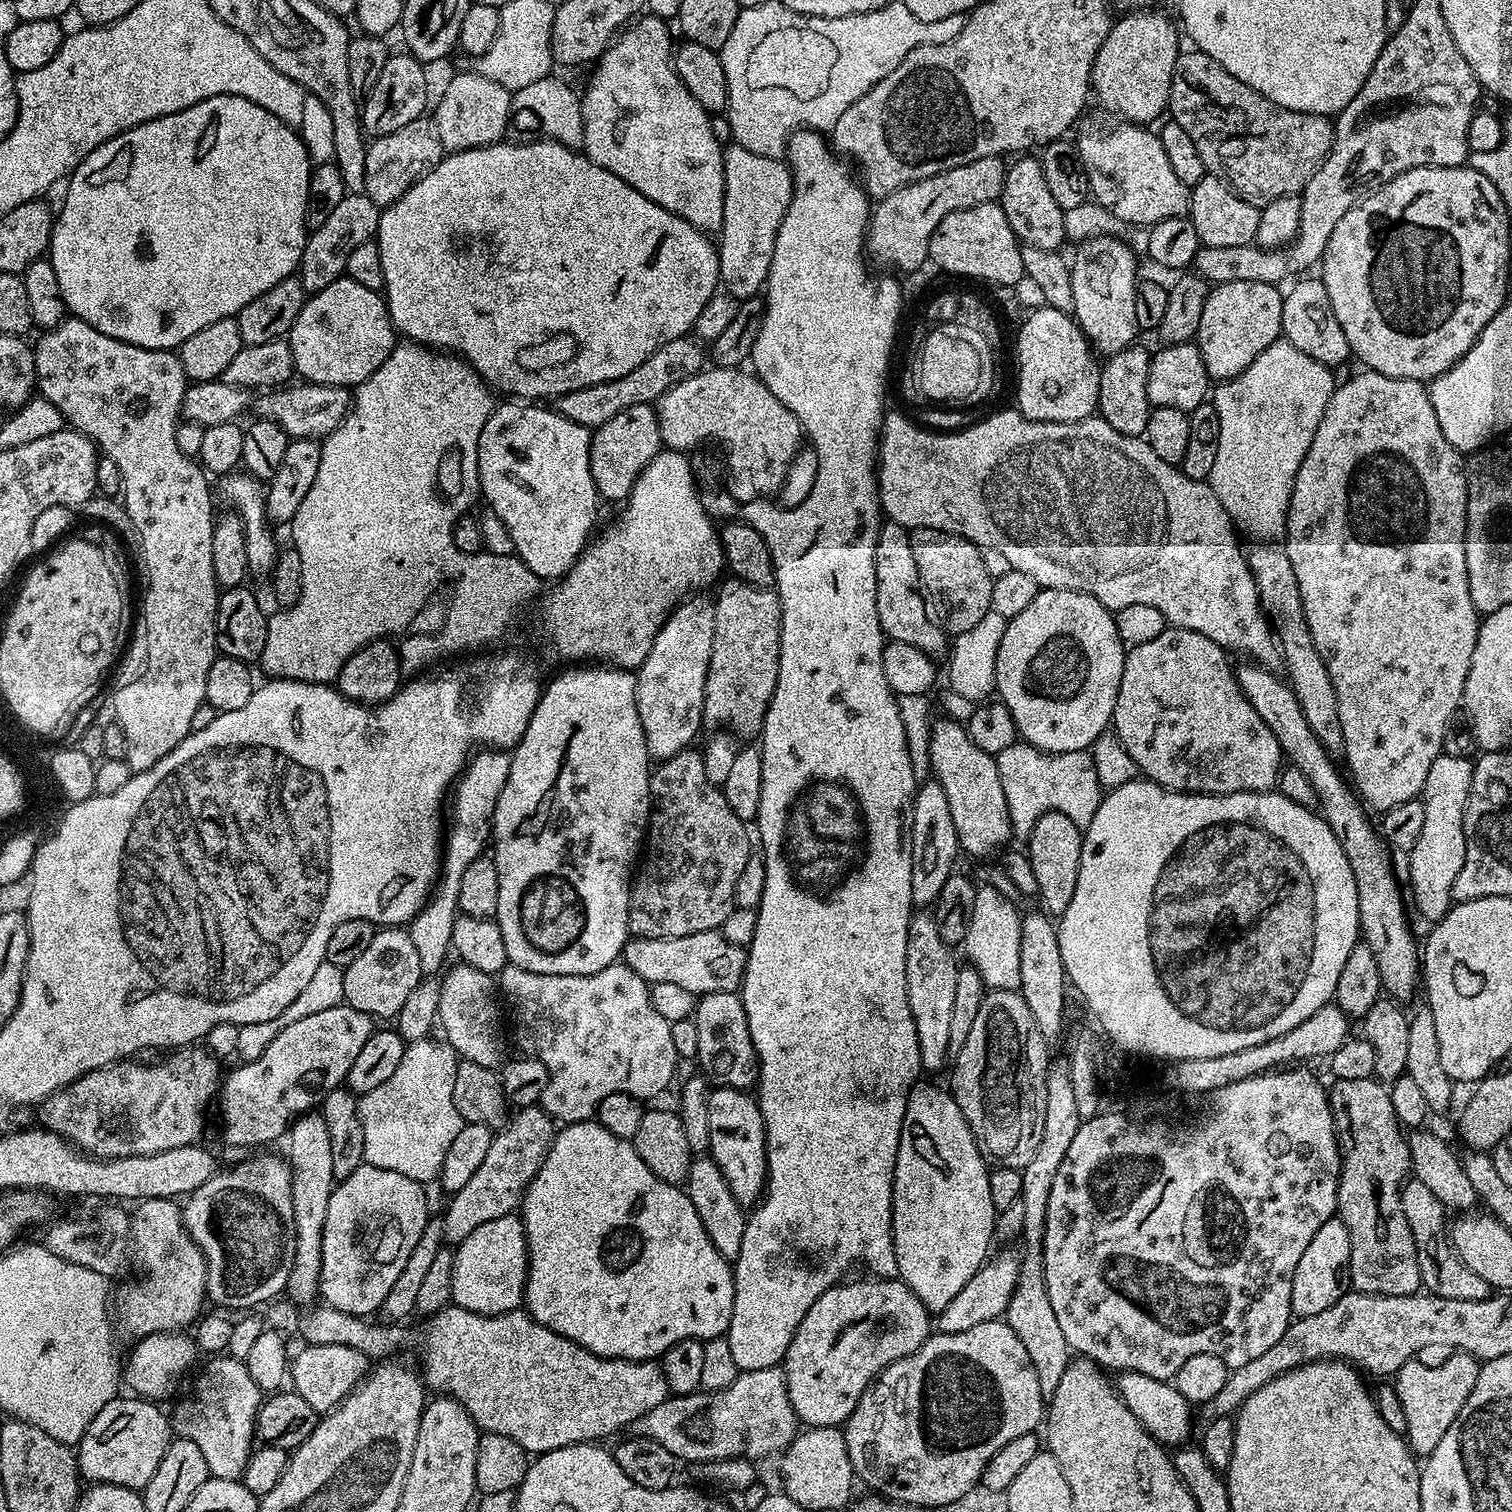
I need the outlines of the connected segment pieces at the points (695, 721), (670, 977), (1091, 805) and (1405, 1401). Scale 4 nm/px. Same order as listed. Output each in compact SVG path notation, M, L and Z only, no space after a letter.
M692 594L681 600L658 630L654 646L650 646L650 654L646 654L635 673L638 718L642 718L648 754L653 761L669 760L674 754L683 752L700 732L700 724L704 720L704 691L710 666L710 650L714 650L715 613L715 603L709 597L707 600L704 594Z
M723 931L686 934L686 938L629 939L622 953L623 963L647 980L649 985L658 982L678 982L682 990L690 990L697 997L711 992L736 992L744 981L746 952L741 945L726 942Z
M1017 742L1006 746L1006 750L1002 750L995 758L998 778L1002 778L1002 794L1006 794L1006 806L1010 814L1013 837L1026 838L1034 830L1038 818L1042 818L1042 814L1047 812L1066 814L1066 818L1070 818L1070 822L1074 822L1081 830L1088 827L1102 799L1102 787L1091 751L1039 752L1033 744Z
M1455 1352L1436 1367L1428 1367L1420 1360L1406 1362L1394 1376L1394 1387L1402 1410L1406 1413L1406 1439L1417 1457L1427 1458L1442 1442L1442 1434L1450 1430L1450 1422L1458 1418L1458 1410L1470 1398L1474 1382L1478 1382L1481 1361L1468 1352Z

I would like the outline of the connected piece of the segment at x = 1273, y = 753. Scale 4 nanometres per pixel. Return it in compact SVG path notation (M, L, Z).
M1171 626L1151 642L1127 649L1111 727L1126 754L1152 783L1172 792L1201 796L1233 796L1235 792L1266 792L1277 787L1282 771L1278 738L1270 734L1270 726L1258 718L1258 710L1242 694L1233 661L1228 659L1225 648L1210 642L1206 634Z

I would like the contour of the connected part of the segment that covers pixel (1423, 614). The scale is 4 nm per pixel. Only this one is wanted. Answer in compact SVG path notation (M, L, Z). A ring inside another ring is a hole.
M1360 370L1357 376L1349 378L1345 384L1341 383L1333 392L1326 410L1322 414L1322 422L1318 422L1318 430L1314 430L1314 442L1310 442L1310 450L1306 450L1306 458L1302 458L1302 466L1298 466L1298 474L1294 478L1292 497L1288 507L1288 530L1286 533L1286 551L1290 558L1290 566L1294 566L1294 578L1298 578L1298 590L1302 594L1302 606L1306 614L1306 622L1310 626L1310 634L1314 638L1314 646L1330 674L1330 682L1334 686L1334 694L1338 698L1338 722L1342 722L1342 738L1344 747L1342 756L1348 759L1347 771L1350 773L1351 783L1358 793L1361 801L1369 809L1377 808L1377 813L1383 814L1394 806L1402 806L1402 802L1410 802L1417 799L1423 793L1426 786L1426 774L1430 774L1430 766L1434 766L1434 758L1442 755L1442 737L1446 734L1446 722L1457 715L1464 698L1466 686L1466 674L1470 674L1470 662L1474 658L1474 646L1478 642L1478 630L1480 629L1481 613L1477 612L1474 602L1470 598L1470 582L1466 570L1466 546L1464 535L1466 534L1466 502L1468 501L1468 478L1465 475L1466 460L1458 449L1450 446L1442 434L1442 426L1438 426L1438 414L1434 414L1434 406L1428 397L1427 387L1418 380L1403 380L1402 378L1390 378L1386 374Z

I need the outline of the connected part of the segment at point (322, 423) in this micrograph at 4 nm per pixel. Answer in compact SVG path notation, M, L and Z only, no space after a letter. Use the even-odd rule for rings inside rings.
M302 382L292 388L286 386L261 393L253 399L252 410L257 417L273 420L286 430L291 439L323 439L339 426L351 407L351 391L342 387L331 387L329 384L310 384Z

